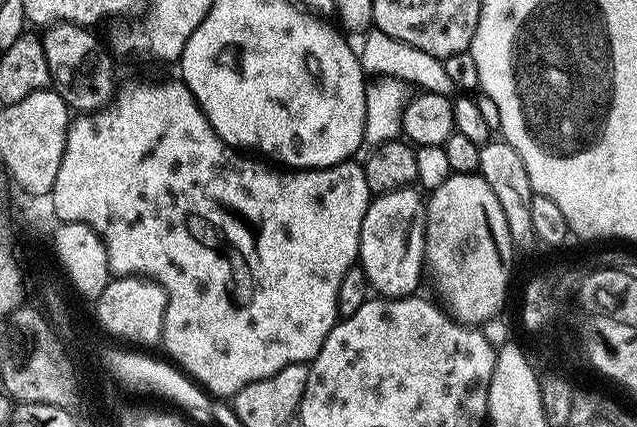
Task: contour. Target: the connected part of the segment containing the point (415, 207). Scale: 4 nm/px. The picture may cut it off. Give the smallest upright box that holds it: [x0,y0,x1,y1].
[359,187,427,297]

